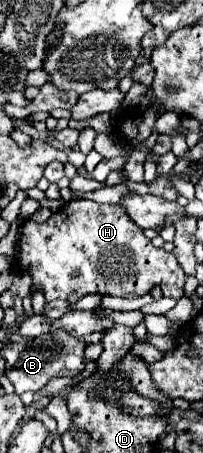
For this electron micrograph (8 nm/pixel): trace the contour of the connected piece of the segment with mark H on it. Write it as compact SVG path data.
M85 199L69 201L45 223L25 221L19 243L19 269L29 271L33 283L43 285L47 301L63 299L73 305L81 297L95 293L135 299L153 287L159 287L163 297L183 297L185 273L173 253L153 247L143 229L119 205L101 205Z

